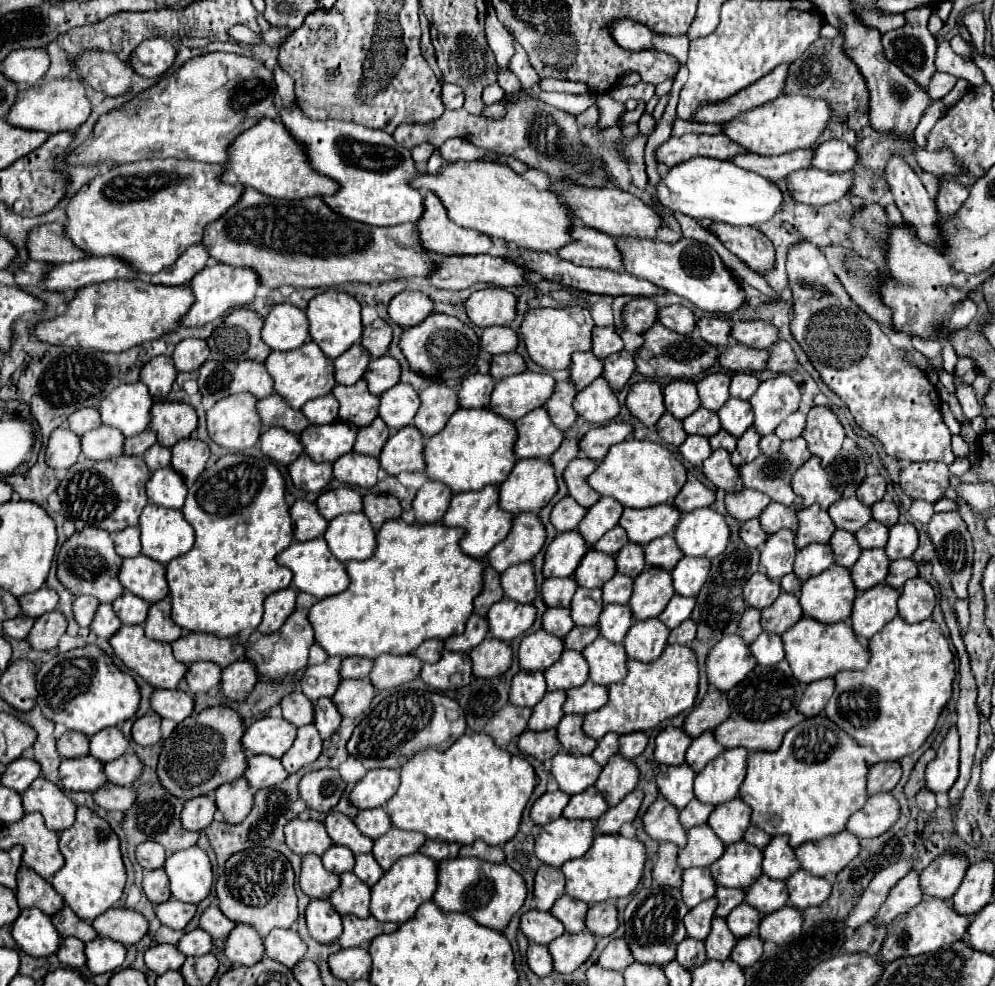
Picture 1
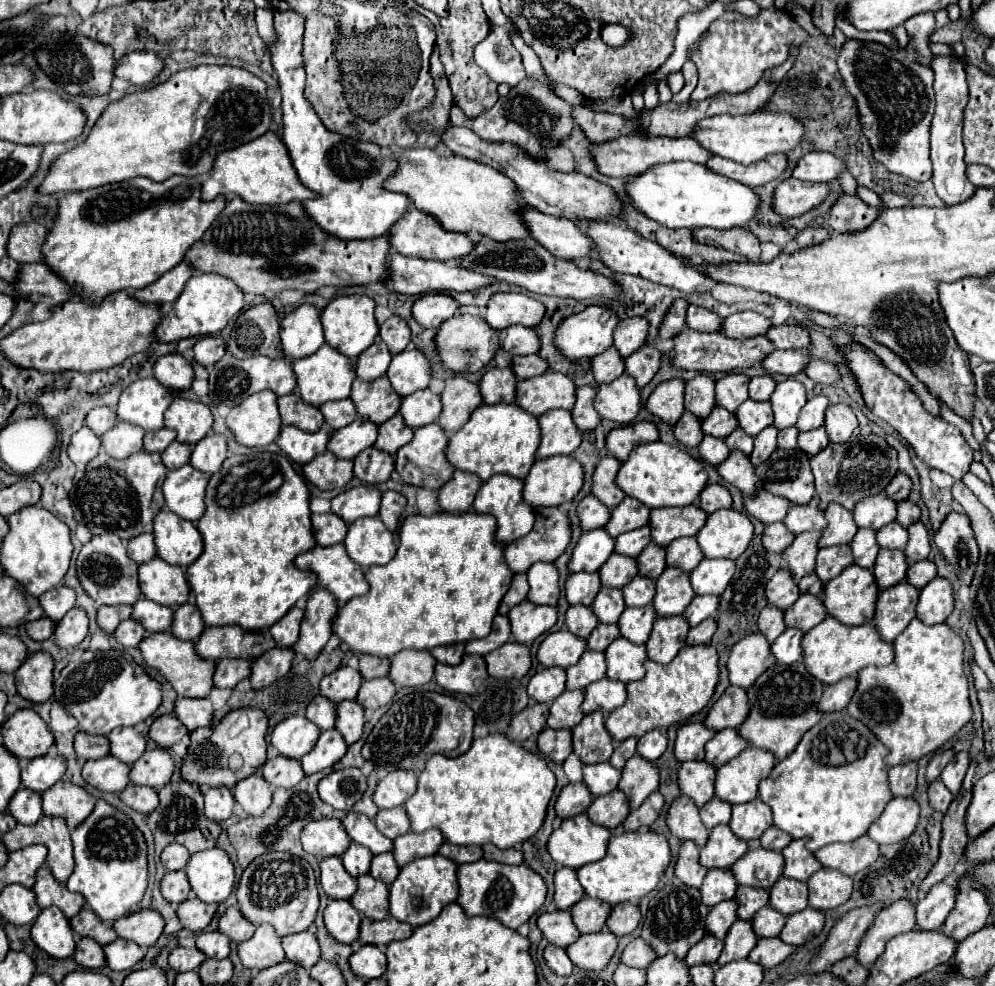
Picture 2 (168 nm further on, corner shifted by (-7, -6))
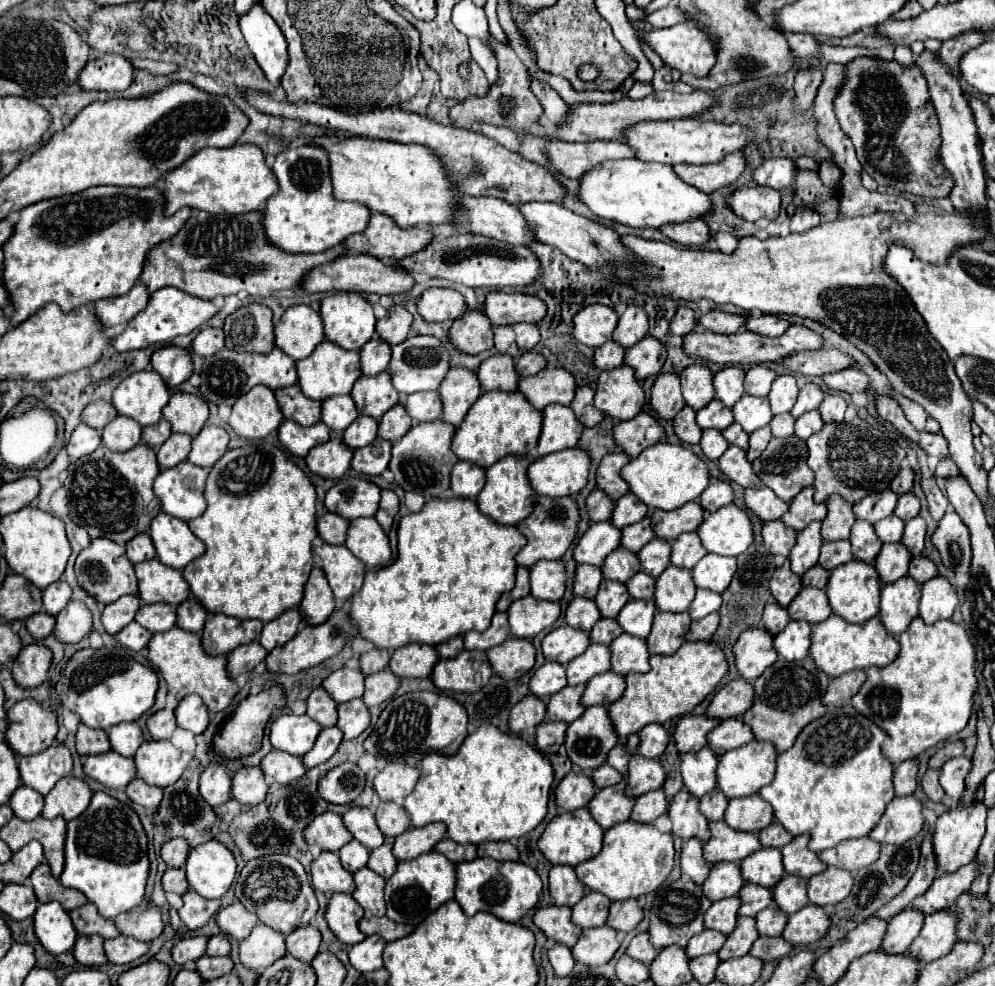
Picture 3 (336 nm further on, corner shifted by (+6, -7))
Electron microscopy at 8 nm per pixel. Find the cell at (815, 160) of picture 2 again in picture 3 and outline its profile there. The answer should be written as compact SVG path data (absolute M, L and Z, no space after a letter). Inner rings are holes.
M769 158L755 170L755 182L761 186L771 186L777 190L787 190L793 186L797 176L797 164L793 158Z

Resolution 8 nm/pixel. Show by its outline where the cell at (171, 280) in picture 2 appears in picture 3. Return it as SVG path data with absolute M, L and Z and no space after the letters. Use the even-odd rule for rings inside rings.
M137 282L129 294L95 302L95 312L99 320L103 320L105 334L112 339L125 330L131 318L135 318L147 306L147 302L149 290L143 282Z

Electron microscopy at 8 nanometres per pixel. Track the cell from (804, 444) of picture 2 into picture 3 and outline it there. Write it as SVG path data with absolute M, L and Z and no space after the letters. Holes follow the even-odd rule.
M813 410L813 412L803 414L803 416L795 422L795 436L801 438L801 440L807 440L807 438L811 438L813 434L817 434L821 428L823 428L823 420L821 420L819 412Z

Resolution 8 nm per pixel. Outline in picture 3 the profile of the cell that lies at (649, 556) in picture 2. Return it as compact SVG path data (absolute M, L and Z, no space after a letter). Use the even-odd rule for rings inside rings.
M653 538L637 554L637 558L641 562L641 570L647 572L649 576L657 578L669 566L669 552L671 552L671 544L669 542L659 540L659 538Z

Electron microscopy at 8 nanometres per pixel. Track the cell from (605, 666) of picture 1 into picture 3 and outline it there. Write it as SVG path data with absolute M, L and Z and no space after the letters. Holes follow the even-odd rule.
M621 634L611 644L611 672L625 676L629 672L647 672L649 670L649 652L647 642L637 636Z

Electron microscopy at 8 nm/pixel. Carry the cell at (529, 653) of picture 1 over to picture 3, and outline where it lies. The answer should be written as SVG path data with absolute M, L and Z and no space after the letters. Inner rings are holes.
M561 626L549 632L541 642L545 660L553 660L559 664L567 664L575 656L583 654L587 646L589 646L589 634L583 630L573 630L571 626Z

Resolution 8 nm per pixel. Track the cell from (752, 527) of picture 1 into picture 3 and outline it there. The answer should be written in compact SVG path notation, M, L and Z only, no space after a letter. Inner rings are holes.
M769 520L769 522L763 524L761 536L763 536L765 548L771 554L787 556L789 554L789 548L793 548L793 544L795 544L797 532L791 530L791 528L787 528L787 526L783 526L781 520Z

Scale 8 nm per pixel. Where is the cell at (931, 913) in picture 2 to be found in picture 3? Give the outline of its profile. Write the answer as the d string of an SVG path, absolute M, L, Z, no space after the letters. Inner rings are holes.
M907 908L899 912L897 916L891 918L887 926L887 934L883 938L881 950L891 954L905 952L911 946L911 942L917 938L917 934L921 932L923 922L925 922L925 914L915 908Z

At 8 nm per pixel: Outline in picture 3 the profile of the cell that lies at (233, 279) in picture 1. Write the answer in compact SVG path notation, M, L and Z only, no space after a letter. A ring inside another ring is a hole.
M167 286L167 288L161 288L161 290L151 294L151 300L149 300L147 308L131 320L131 324L125 328L123 334L113 338L111 346L117 352L129 352L129 350L137 350L137 348L147 348L151 344L167 344L175 336L191 334L199 326L207 324L217 312L219 312L219 306L215 306L211 300L203 300L203 298L187 294L179 288Z

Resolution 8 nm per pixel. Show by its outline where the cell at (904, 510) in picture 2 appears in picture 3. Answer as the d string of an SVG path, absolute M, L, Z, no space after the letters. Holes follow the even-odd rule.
M911 492L899 496L897 506L895 506L895 516L901 518L903 522L907 522L907 520L915 518L917 514L919 514L919 500Z

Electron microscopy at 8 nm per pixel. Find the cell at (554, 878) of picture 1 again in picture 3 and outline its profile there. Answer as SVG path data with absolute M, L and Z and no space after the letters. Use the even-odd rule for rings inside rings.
M553 866L549 872L549 894L557 906L575 906L585 894L583 884L579 884L575 870L567 866Z

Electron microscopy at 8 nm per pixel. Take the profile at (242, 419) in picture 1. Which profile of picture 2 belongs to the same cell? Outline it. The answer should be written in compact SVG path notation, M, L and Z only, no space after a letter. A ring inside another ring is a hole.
M260 391L230 411L226 423L240 445L264 447L278 437L282 419L276 401L274 391Z

